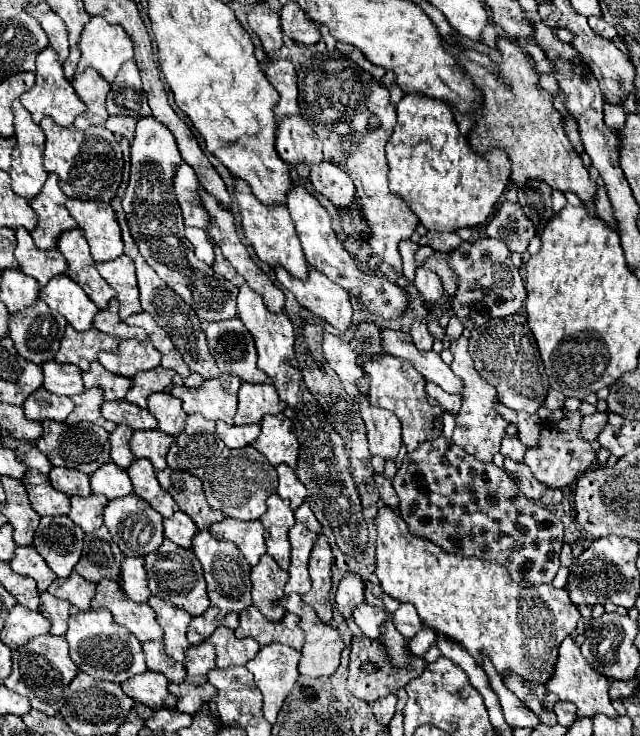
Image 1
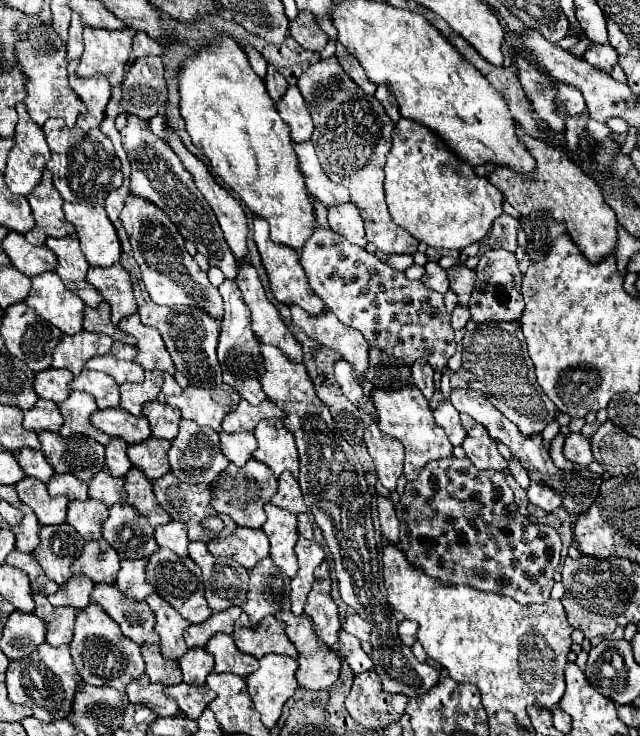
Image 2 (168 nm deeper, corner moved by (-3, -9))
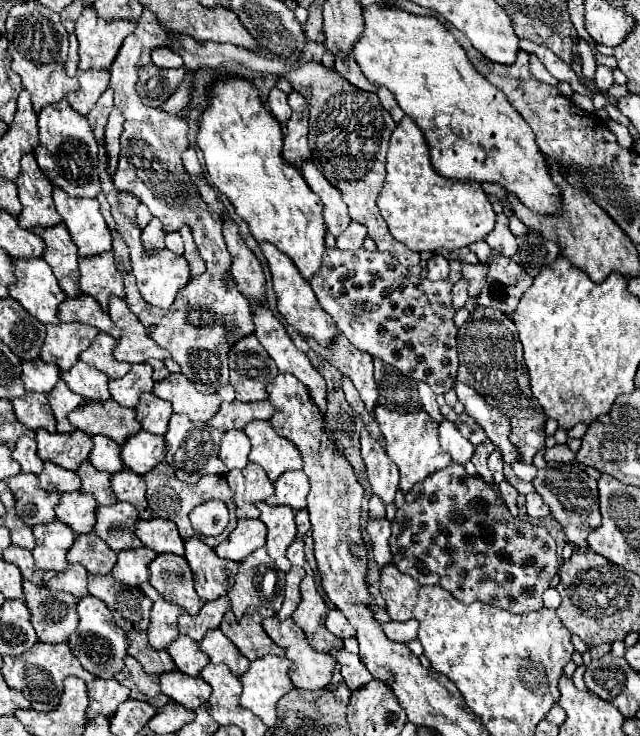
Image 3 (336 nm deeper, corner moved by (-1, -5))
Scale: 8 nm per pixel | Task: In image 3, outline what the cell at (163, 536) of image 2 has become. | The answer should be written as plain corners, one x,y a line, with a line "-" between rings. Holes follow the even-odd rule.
163,518
139,520
135,534
147,548
155,552
173,552
179,556
183,554
183,540
177,532
175,522
169,522

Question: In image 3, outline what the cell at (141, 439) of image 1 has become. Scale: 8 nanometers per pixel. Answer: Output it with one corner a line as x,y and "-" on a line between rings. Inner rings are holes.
145,430
137,432
135,436
127,438
127,442
121,446
121,460
135,474
147,474
149,470
153,470
153,466
165,460
163,436
155,436

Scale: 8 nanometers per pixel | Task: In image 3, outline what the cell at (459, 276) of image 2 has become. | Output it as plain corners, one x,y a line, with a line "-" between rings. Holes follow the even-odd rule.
461,262
461,278
467,280
469,288
469,298
475,298
481,290
481,286
485,284
485,266
483,264
467,264

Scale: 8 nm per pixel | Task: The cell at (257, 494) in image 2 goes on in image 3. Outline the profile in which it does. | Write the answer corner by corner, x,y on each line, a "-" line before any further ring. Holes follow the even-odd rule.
249,462
243,470
231,470
227,484
233,494
237,518
259,518
257,502
267,500
273,494
273,482
267,478
261,466

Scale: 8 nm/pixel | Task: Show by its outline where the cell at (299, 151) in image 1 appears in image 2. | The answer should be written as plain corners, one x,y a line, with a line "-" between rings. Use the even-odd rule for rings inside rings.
311,142
295,144
295,152
299,156
299,164
301,164
301,170
305,174
305,184
307,184
307,190
311,192
311,196
315,196
327,210
331,206
349,202
347,188
331,182
327,178
327,174
323,172
323,168
321,168
317,156
315,156
315,148
313,148

